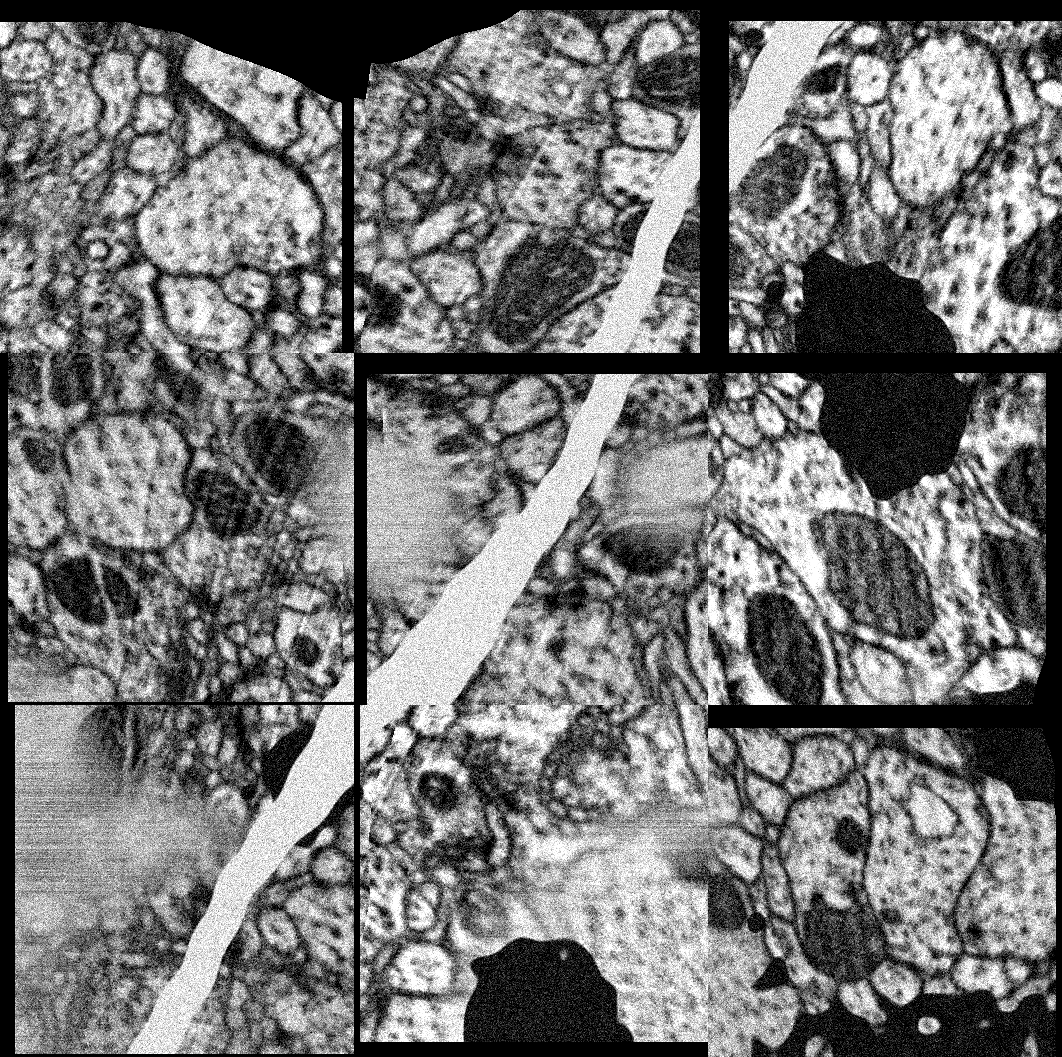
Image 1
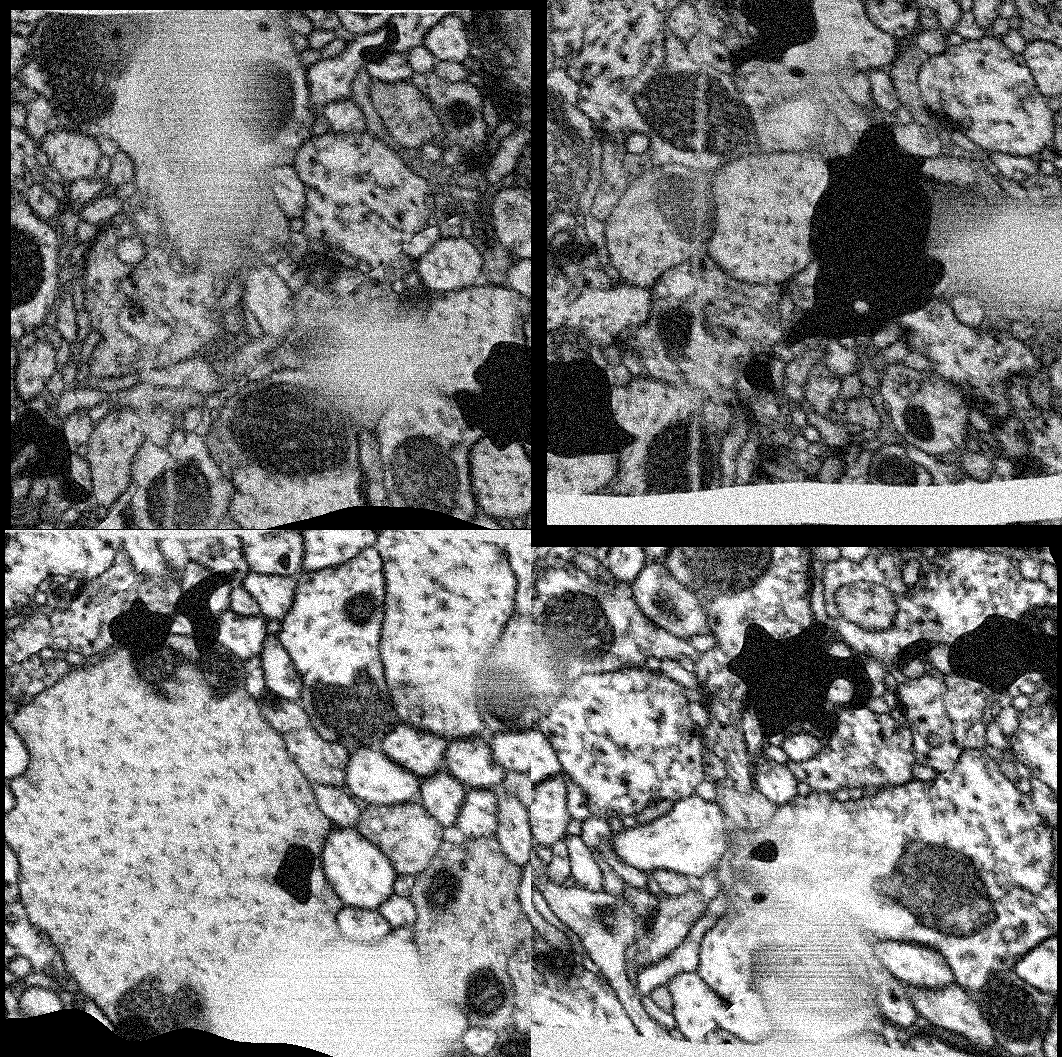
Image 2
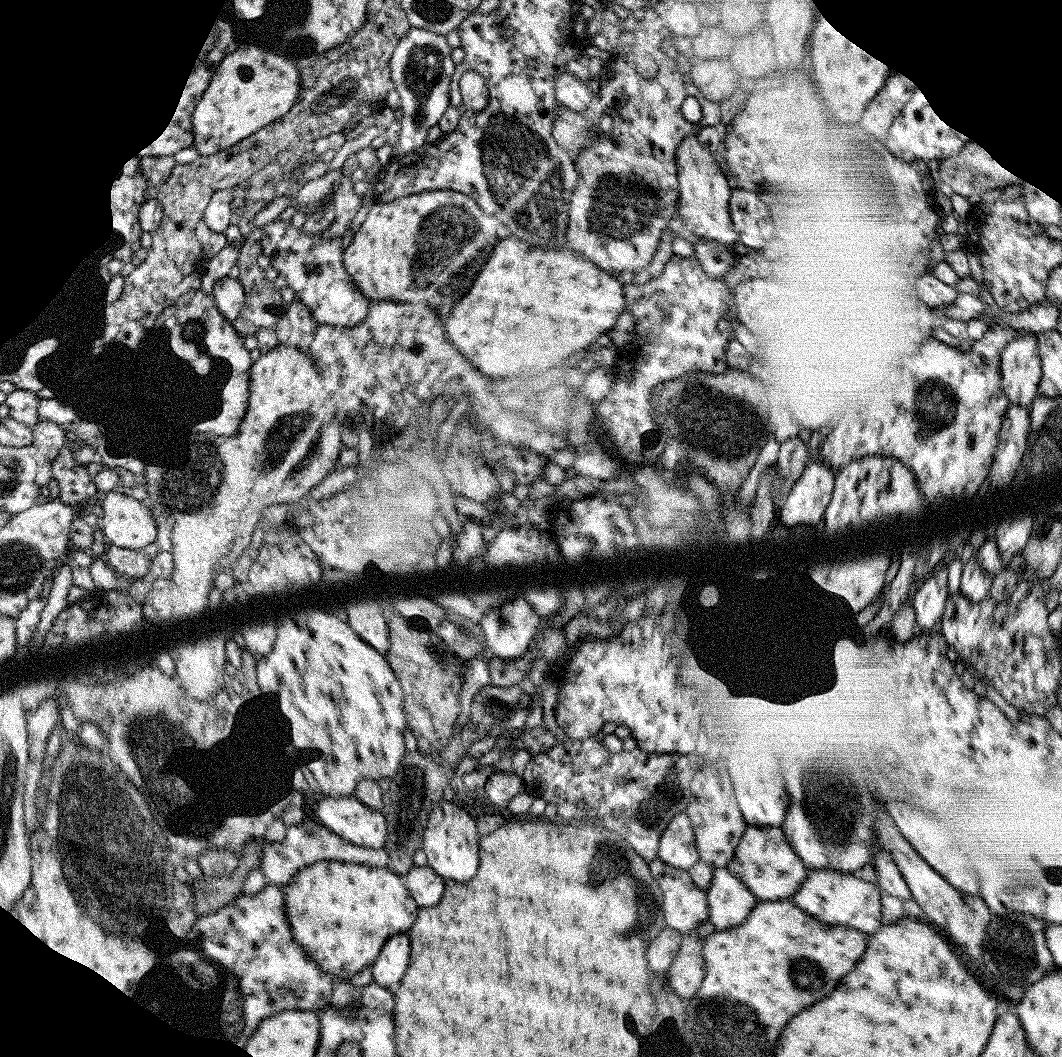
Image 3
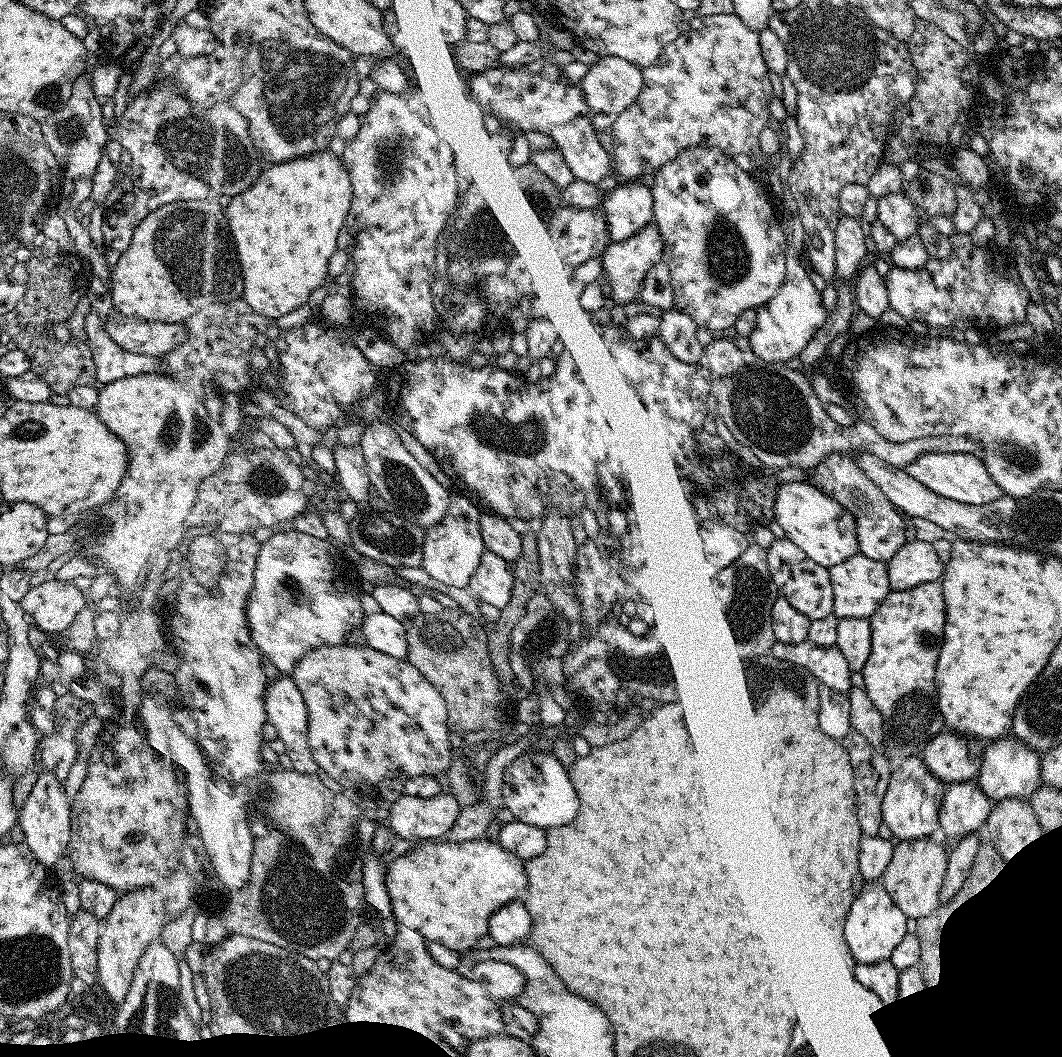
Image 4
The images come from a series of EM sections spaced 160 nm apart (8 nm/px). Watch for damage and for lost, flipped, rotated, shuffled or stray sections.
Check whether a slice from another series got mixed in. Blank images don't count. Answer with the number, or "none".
none

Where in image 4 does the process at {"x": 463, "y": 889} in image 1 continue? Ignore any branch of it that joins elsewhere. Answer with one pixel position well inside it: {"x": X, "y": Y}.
{"x": 538, "y": 790}

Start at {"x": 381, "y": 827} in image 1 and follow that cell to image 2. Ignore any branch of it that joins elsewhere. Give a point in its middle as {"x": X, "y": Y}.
{"x": 163, "y": 839}

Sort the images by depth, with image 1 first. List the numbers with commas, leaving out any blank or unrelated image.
1, 2, 3, 4

